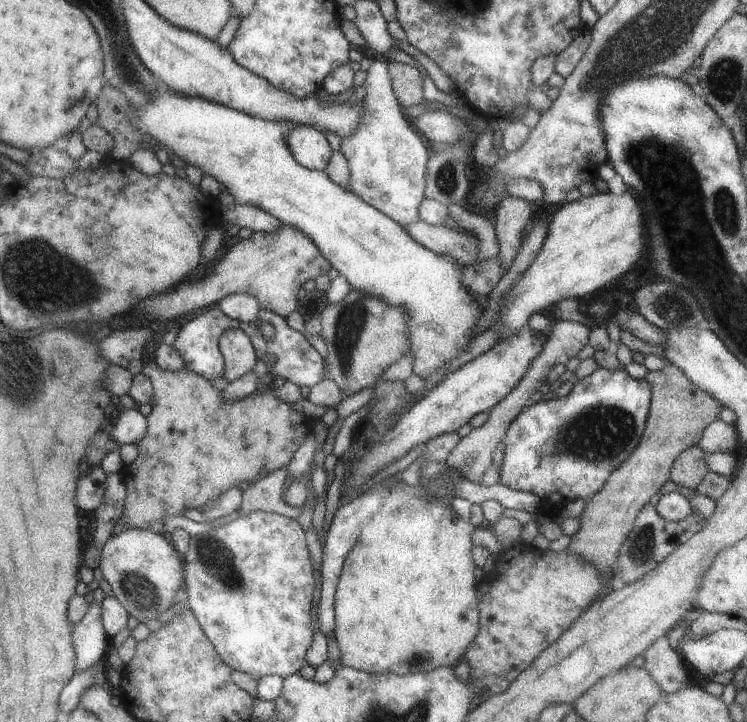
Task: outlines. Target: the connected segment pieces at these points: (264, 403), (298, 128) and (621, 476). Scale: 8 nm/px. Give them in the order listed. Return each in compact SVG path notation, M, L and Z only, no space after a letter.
M149 360L142 364L140 373L149 379L152 386L149 399L151 412L147 414L146 433L136 442L138 455L123 466L121 479L126 493L121 515L113 525L111 536L127 529L145 529L166 535L163 527L166 516L180 515L187 508L198 510L199 506L216 499L228 488L237 487L241 482L256 481L287 464L315 423L315 420L291 410L290 405L278 402L272 393L274 384L269 382L265 392L254 392L228 403L206 378L185 367L168 371L159 368L154 360Z
M295 125L285 142L293 160L309 170L322 171L332 155L324 132L311 125Z
M671 363L663 365L661 370L647 371L643 377L649 385L650 405L647 418L644 422L639 442L630 452L630 455L607 477L605 484L593 495L583 499L585 501L585 509L578 516L580 520L579 528L570 536L570 542L565 549L571 554L577 555L580 559L593 563L604 576L606 580L606 588L601 595L608 593L610 583L608 578L611 577L611 568L618 548L627 538L629 531L634 523L639 509L648 502L649 498L659 491L659 488L668 480L668 472L671 463L681 454L687 447L697 444L703 429L717 419L717 415L723 408L715 398L708 392L697 388L686 376Z

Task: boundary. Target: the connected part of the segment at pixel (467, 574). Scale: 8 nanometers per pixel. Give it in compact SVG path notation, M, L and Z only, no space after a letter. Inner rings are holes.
M403 484L400 489L390 492L386 501L379 510L371 516L367 524L360 530L358 539L345 555L336 587L334 588L334 635L335 642L339 647L340 665L359 669L368 673L393 673L396 675L408 675L418 672L427 672L437 667L452 667L478 631L478 610L475 578L475 566L471 558L472 542L470 534L474 529L472 524L463 521L452 511L449 499L438 499L431 495L426 498L424 492L415 486L408 487Z

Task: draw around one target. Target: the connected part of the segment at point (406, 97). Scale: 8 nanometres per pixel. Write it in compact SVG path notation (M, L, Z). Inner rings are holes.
M385 60L390 76L390 85L396 101L402 107L415 106L423 99L423 78L413 65Z

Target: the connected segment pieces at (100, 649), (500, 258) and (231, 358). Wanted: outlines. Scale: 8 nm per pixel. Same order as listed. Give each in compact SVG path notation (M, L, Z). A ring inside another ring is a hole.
M92 601L83 618L74 624L70 632L76 671L105 659L110 641L103 630L100 612L100 602Z
M506 195L505 198L501 199L493 208L492 214L492 225L497 238L498 253L496 255L496 261L504 266L503 272L509 268L523 236L525 230L528 228L531 222L531 210L529 209L529 203L526 200Z
M227 328L217 338L217 348L224 360L222 377L230 383L247 371L255 370L257 361L247 335L239 328Z

